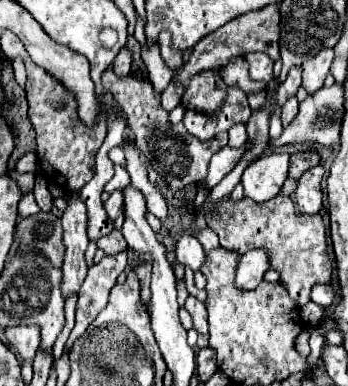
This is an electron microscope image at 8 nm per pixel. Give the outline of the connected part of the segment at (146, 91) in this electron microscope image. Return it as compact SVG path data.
M107 69L101 81L103 87L109 89L121 105L137 149L147 157L147 161L155 167L155 171L161 175L161 179L173 193L177 193L185 185L199 183L205 179L211 157L227 145L227 133L217 133L217 137L213 137L211 141L201 143L197 137L187 133L183 123L169 123L169 113L161 107L161 99L149 79L137 79L135 75L117 77L113 69Z

